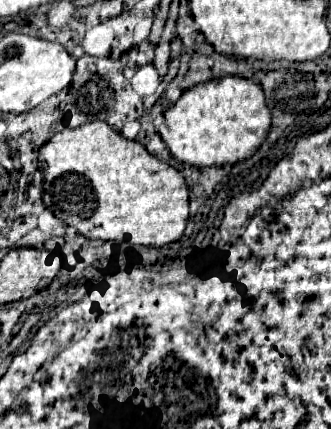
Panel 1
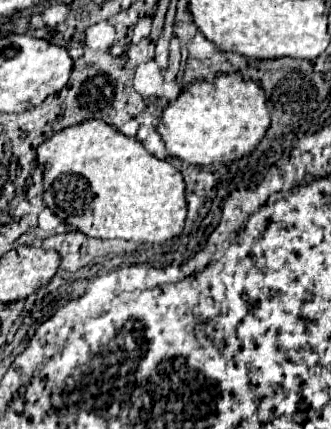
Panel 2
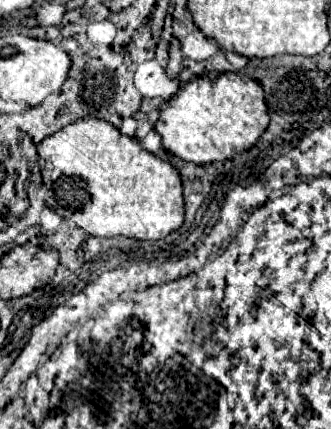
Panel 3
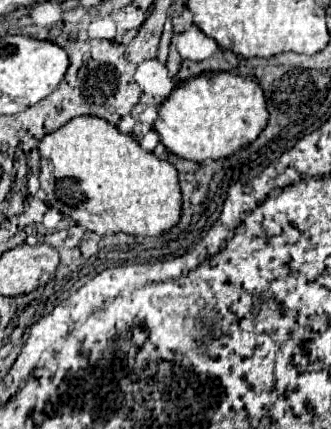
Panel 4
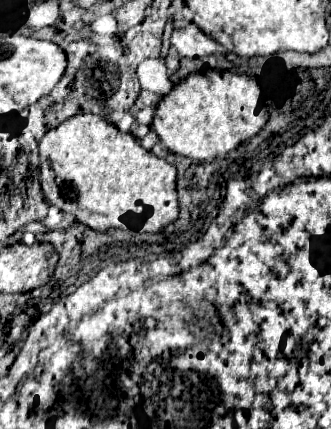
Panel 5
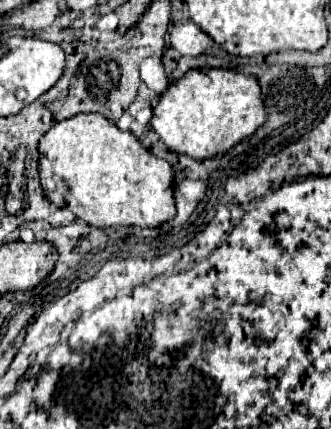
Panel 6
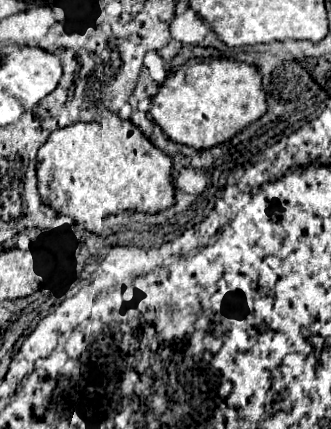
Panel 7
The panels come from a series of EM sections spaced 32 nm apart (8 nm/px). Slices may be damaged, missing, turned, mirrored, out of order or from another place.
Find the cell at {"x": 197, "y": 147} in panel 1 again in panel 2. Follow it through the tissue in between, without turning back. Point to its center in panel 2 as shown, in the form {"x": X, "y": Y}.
{"x": 224, "y": 118}

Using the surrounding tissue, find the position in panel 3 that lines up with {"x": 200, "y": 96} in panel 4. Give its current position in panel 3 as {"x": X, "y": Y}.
{"x": 200, "y": 96}

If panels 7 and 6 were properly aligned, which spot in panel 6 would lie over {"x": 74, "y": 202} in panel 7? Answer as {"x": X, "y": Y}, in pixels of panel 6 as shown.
{"x": 76, "y": 193}

